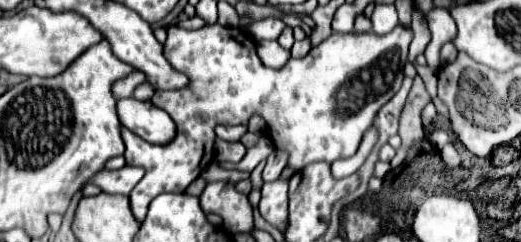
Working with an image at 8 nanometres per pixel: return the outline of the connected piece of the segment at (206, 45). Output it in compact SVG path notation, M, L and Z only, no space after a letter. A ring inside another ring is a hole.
M169 25L167 35L169 37L165 41L165 55L175 69L191 77L191 85L181 91L155 91L153 103L157 107L163 107L163 111L167 111L171 119L175 119L177 135L167 145L153 145L125 127L121 130L127 165L147 169L143 181L139 181L129 195L133 215L139 221L145 219L149 203L157 195L165 191L183 193L189 183L199 177L201 169L211 161L211 157L203 157L203 153L213 151L213 131L217 125L241 125L247 123L249 117L255 113L267 121L267 133L273 139L275 147L289 151L289 167L293 167L295 171L315 161L333 163L337 159L351 157L359 147L363 133L371 127L377 111L399 91L403 81L403 65L407 63L407 49L411 43L411 31L403 29L401 25L397 27L397 31L391 31L387 35L339 33L313 47L303 59L289 59L283 69L275 71L261 63L255 51L255 43L241 27L209 25L197 31L189 31L177 25Z

